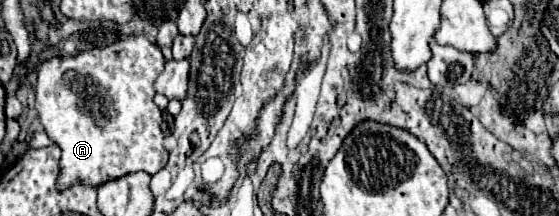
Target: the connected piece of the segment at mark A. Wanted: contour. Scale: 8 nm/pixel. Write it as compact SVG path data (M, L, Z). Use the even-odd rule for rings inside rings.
M136 35L102 49L82 51L74 57L52 57L38 65L34 85L38 117L48 137L62 149L58 189L66 189L74 183L88 183L98 187L108 179L116 179L132 171L146 171L154 175L168 163L164 135L160 129L162 111L154 103L154 79L158 77L158 71L164 69L164 63L166 59L160 47L150 43L144 35ZM70 71L74 73L74 79L68 79Z

